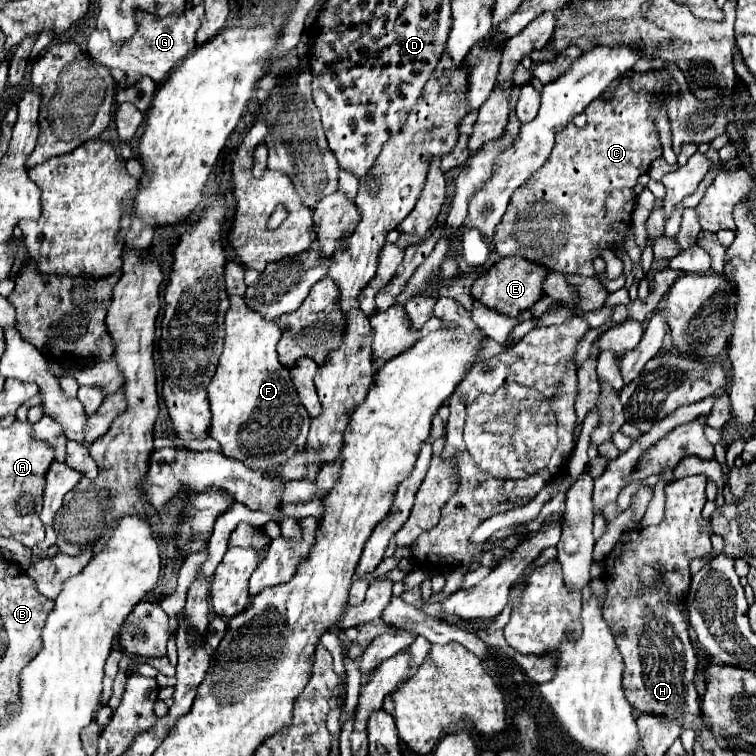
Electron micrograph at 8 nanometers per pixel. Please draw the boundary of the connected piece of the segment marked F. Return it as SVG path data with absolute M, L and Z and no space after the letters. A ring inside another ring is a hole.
M230 296L230 308L226 312L224 326L224 350L216 374L206 388L212 410L210 436L222 444L226 456L244 462L250 470L270 470L270 466L276 466L278 462L282 464L300 444L306 442L310 418L306 414L306 408L300 404L300 398L296 396L296 388L290 380L290 370L278 360L278 324L274 320L264 320L258 312L252 312L252 308L248 308L244 302L244 296Z

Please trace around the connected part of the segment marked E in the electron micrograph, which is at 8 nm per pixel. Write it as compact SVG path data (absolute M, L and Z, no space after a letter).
M516 254L510 258L498 260L484 276L480 276L472 284L472 296L480 304L486 304L488 308L494 308L494 310L508 314L508 316L516 316L518 312L532 308L540 298L546 296L544 288L542 288L546 276L548 276L548 270L544 266Z

